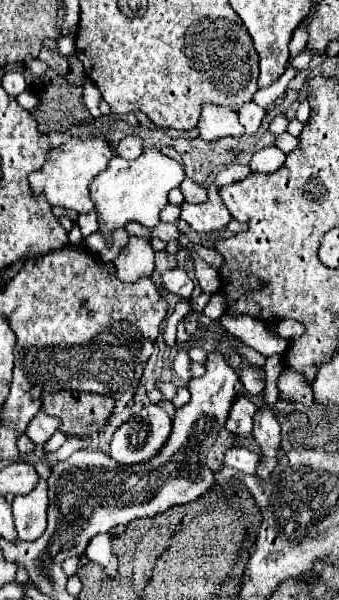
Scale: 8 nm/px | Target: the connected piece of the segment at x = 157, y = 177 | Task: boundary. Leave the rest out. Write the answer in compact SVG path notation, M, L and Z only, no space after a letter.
M147 148L137 160L111 158L107 170L97 174L89 184L89 196L95 202L99 218L99 234L111 244L111 234L117 228L125 228L129 222L137 222L145 228L155 228L161 218L159 212L167 206L167 194L185 180L183 164L163 156L157 148Z

